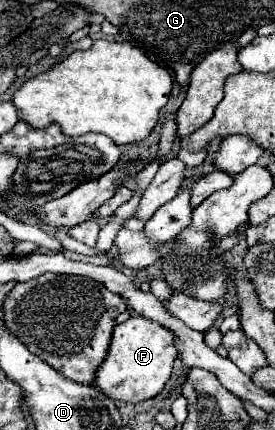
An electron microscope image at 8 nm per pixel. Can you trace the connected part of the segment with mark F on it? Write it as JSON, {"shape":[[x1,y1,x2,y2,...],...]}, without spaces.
{"shape":[[141,315,129,317,125,323,113,327,107,359,99,365,93,385,103,395,121,403,141,403,159,395,171,377,173,361,177,359,177,347,173,347,173,333,155,321]]}

